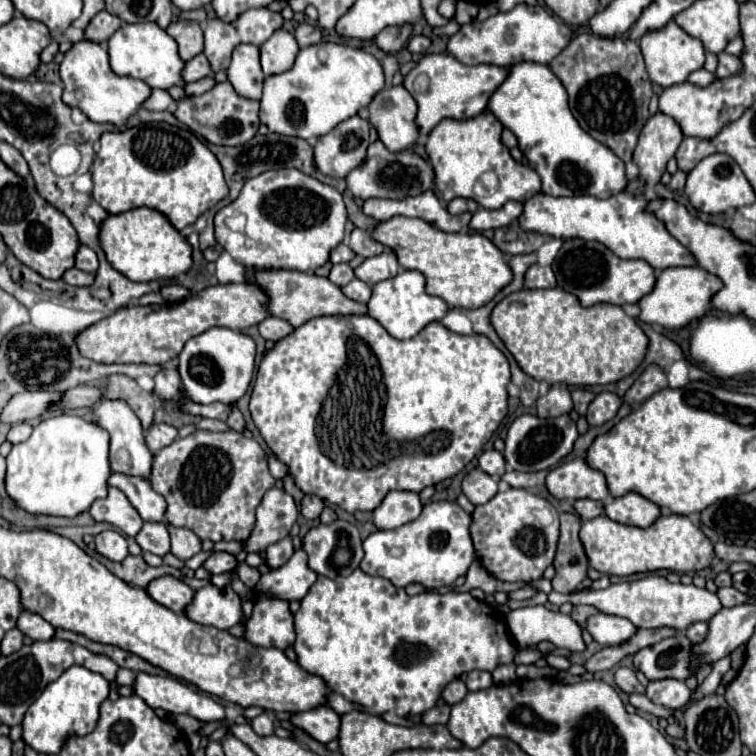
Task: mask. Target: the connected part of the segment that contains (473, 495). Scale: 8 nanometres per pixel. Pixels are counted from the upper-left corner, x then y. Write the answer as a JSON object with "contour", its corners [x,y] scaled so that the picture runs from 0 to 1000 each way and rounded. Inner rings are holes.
{"contour":[[[626,620],[612,634],[612,652],[626,668],[644,665],[657,652],[657,634],[636,620]]]}

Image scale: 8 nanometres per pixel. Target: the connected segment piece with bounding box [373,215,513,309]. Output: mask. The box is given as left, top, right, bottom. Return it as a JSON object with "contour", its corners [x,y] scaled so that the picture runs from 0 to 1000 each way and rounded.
{"contour":[[[528,284],[501,295],[493,313],[522,332],[533,356],[557,358],[565,366],[565,388],[583,393],[594,406],[639,406],[679,369],[679,358],[668,345],[668,337],[634,308],[589,308],[560,290]]]}

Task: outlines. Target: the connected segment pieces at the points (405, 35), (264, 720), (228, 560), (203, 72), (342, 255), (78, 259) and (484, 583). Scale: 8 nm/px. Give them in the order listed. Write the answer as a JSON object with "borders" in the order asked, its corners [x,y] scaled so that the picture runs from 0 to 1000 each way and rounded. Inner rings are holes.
{"borders":[[[[530,33],[530,36],[512,36],[496,49],[496,60],[507,70],[525,70],[530,67],[544,49],[544,33]]],[[[351,943],[340,946],[337,951],[332,951],[332,962],[335,962],[335,967],[340,972],[361,972],[361,956]]],[[[282,731],[269,750],[274,753],[276,761],[287,761],[287,758],[300,758],[306,753],[311,753],[311,737],[303,731]]],[[[269,70],[261,73],[261,75],[255,75],[253,81],[247,81],[245,94],[242,94],[242,104],[245,104],[247,110],[253,110],[253,107],[263,107],[263,104],[269,104],[269,102],[279,102],[279,99],[282,99],[282,94],[279,94],[276,81],[271,78]]],[[[448,321],[440,332],[438,332],[438,348],[462,348],[470,340],[470,335],[456,324]]],[[[104,324],[102,337],[99,337],[99,353],[115,361],[126,361],[131,348],[128,348],[128,337],[123,329],[118,329],[115,324]]],[[[626,742],[623,750],[620,750],[620,758],[618,758],[618,769],[615,774],[610,776],[599,776],[599,782],[610,784],[610,782],[626,782],[626,779],[636,779],[642,782],[642,786],[652,787],[660,782],[679,782],[679,779],[687,779],[687,776],[694,776],[694,771],[665,771],[660,766],[655,766],[652,761],[647,761],[634,742]]]]}

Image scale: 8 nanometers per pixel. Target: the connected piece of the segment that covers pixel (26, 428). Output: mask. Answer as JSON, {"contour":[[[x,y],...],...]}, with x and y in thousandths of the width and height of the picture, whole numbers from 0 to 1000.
{"contour":[[[22,560],[12,567],[9,583],[15,583],[20,589],[20,586],[28,586],[28,583],[36,583],[38,575],[41,575],[41,562],[38,560]]]}

